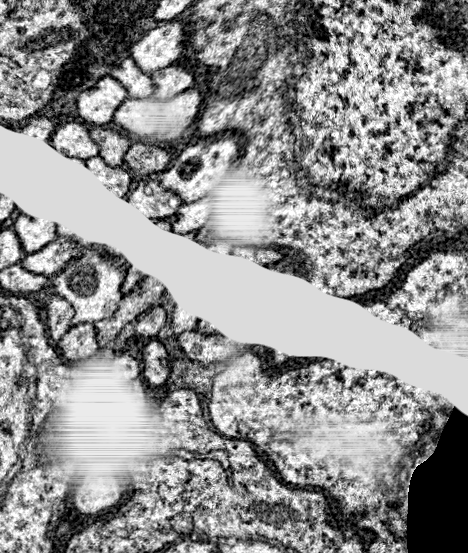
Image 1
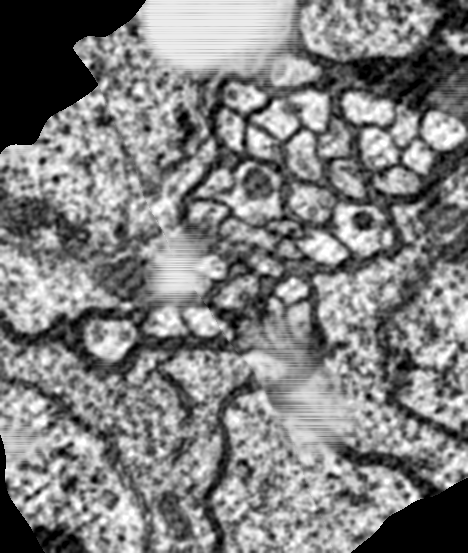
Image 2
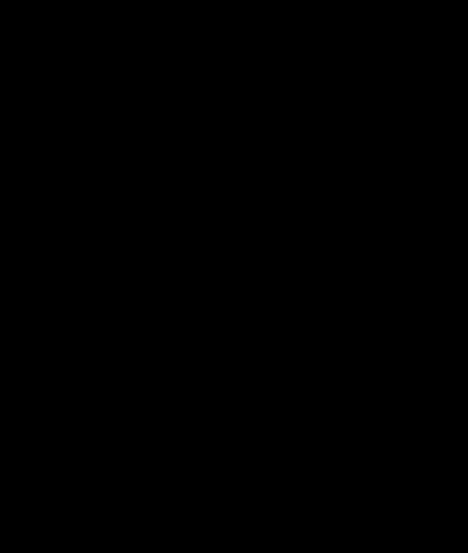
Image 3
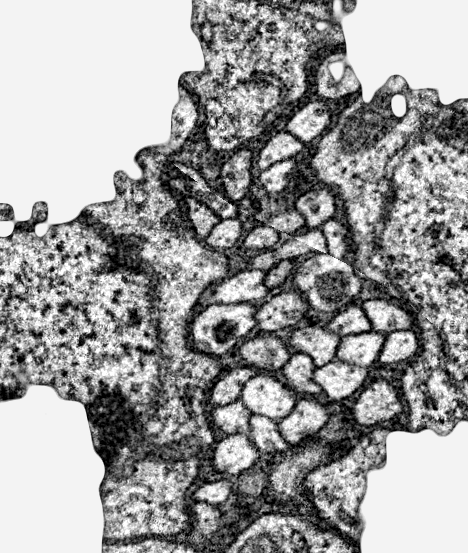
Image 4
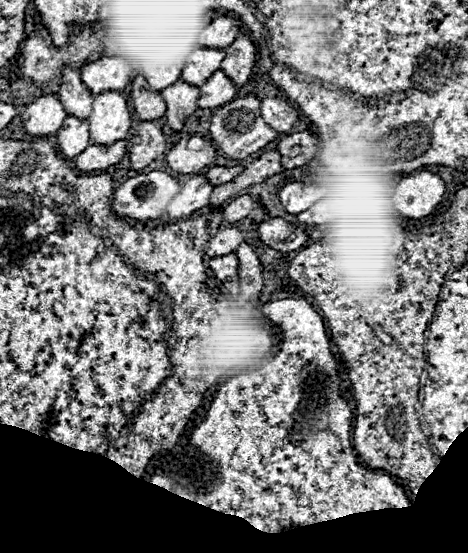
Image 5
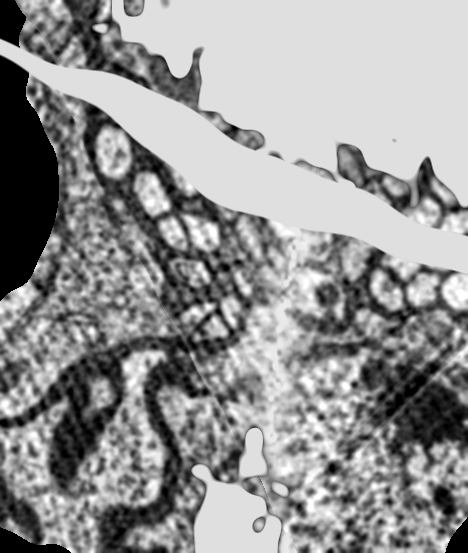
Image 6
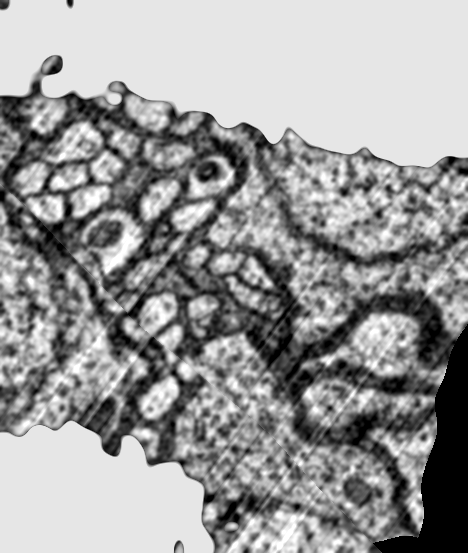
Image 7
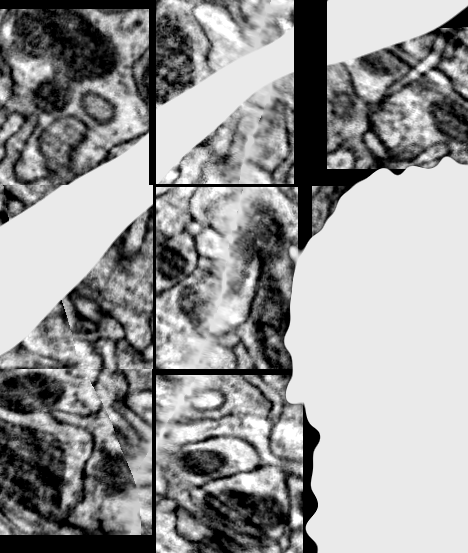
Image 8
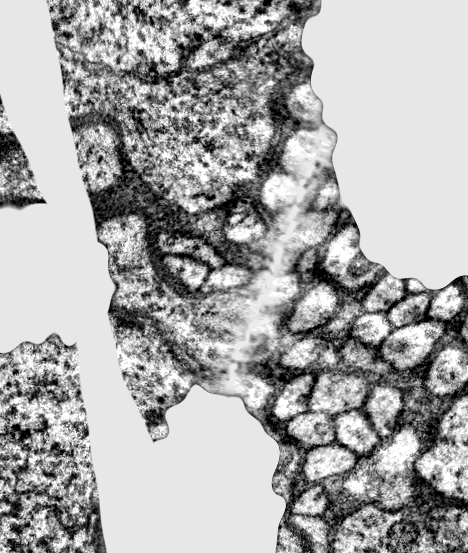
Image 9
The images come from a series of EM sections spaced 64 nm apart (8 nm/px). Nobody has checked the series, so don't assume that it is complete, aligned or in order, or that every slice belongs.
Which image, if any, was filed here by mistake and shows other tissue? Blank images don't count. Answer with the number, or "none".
8

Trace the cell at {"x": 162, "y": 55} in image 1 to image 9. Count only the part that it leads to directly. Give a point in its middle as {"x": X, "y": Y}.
{"x": 321, "y": 462}

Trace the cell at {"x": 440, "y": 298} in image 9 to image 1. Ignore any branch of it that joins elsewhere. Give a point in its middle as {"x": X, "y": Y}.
{"x": 4, "y": 250}

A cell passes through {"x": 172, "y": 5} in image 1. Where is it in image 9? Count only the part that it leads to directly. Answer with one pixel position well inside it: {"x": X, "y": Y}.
{"x": 312, "y": 501}

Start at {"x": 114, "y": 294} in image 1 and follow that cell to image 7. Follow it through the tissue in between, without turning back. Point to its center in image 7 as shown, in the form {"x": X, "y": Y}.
{"x": 115, "y": 237}

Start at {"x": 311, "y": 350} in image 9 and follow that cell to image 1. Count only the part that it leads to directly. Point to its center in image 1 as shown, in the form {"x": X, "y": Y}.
{"x": 141, "y": 159}

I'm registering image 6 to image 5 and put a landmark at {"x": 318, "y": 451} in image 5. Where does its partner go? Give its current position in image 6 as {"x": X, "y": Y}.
{"x": 53, "y": 444}

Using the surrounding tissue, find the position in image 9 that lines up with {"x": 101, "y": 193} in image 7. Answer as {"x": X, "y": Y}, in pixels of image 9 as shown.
{"x": 370, "y": 303}

